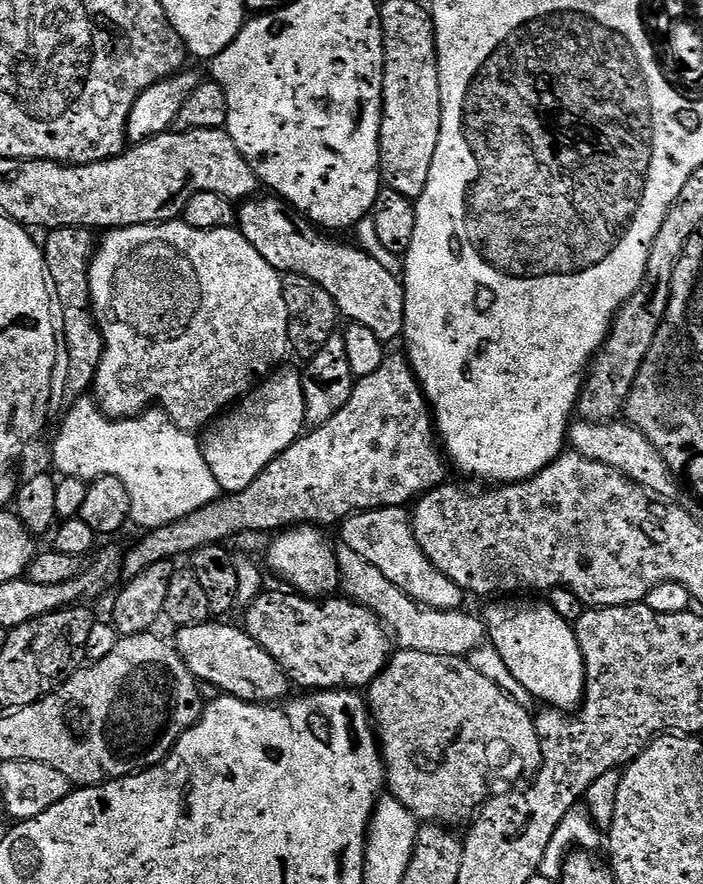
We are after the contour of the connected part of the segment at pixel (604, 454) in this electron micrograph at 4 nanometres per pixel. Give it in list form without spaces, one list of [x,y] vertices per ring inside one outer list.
[[[620,418],[612,420],[609,424],[595,424],[577,419],[568,429],[568,444],[578,454],[582,454],[594,462],[602,462],[606,466],[618,470],[624,476],[629,476],[639,488],[644,489],[653,497],[665,502],[677,499],[676,495],[680,492],[681,484],[677,473],[673,472],[671,466],[666,462],[666,458],[662,458],[662,454],[654,446],[654,442],[650,442],[650,438],[646,438],[646,434],[642,434],[642,430],[638,430],[633,424]]]

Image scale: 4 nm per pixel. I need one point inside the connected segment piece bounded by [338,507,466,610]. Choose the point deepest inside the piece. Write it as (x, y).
(384, 537)

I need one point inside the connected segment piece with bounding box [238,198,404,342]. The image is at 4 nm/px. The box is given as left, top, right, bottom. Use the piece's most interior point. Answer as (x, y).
(365, 293)

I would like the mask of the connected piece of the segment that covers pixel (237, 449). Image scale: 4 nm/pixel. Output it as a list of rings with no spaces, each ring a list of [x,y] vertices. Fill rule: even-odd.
[[[284,367],[270,372],[248,395],[215,418],[201,435],[203,457],[223,493],[232,495],[246,490],[270,461],[303,435],[307,423],[303,373]]]

